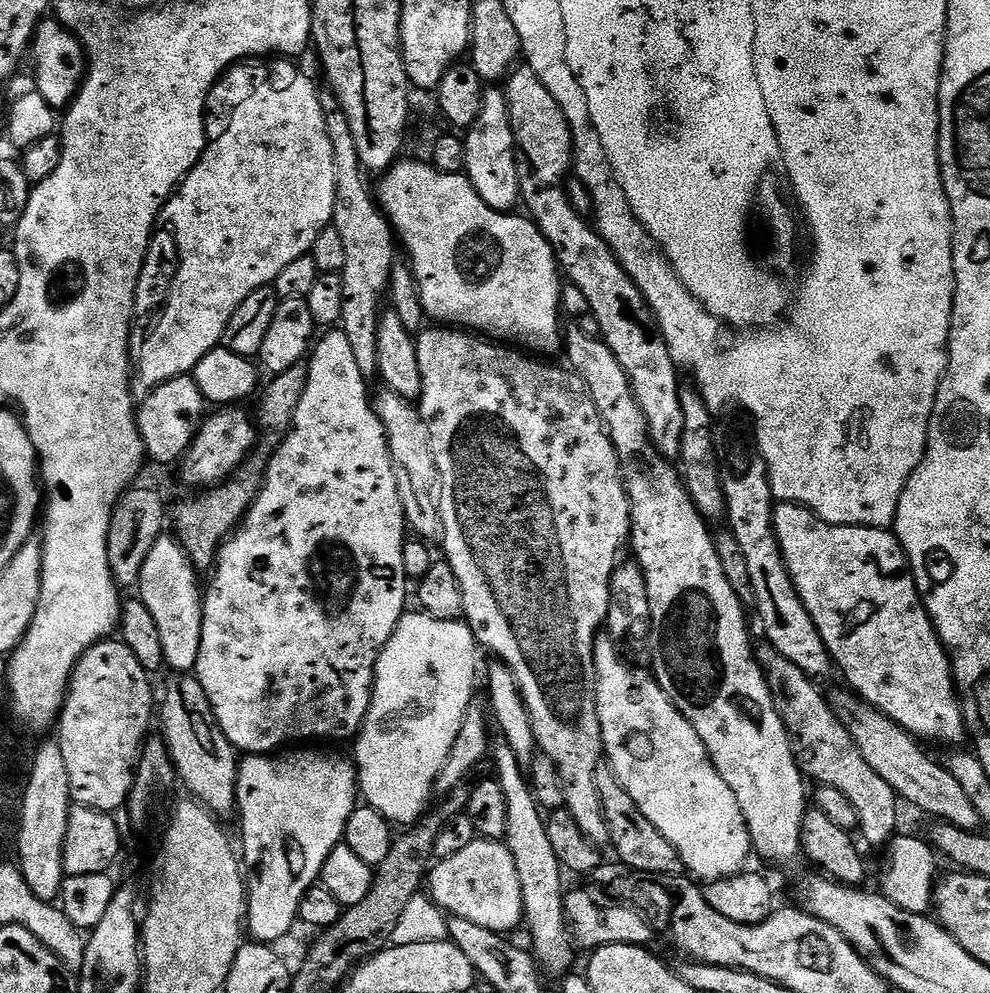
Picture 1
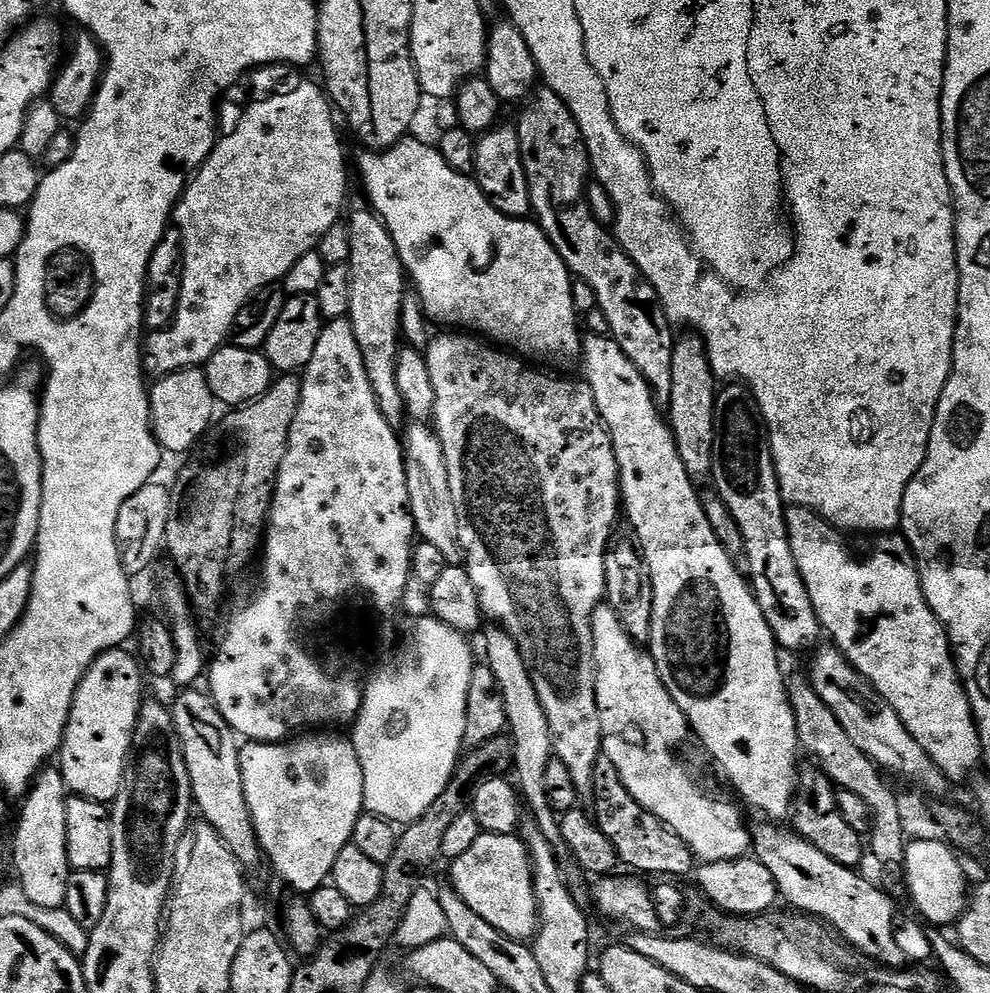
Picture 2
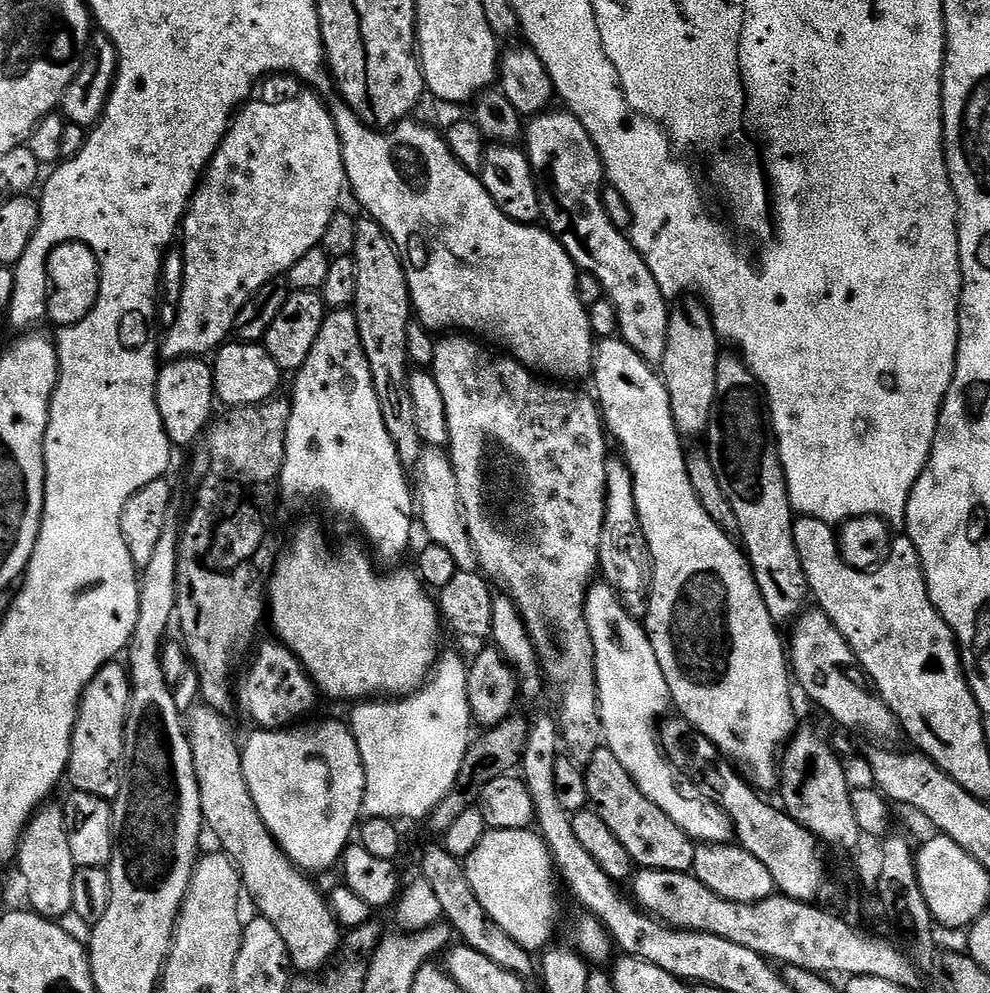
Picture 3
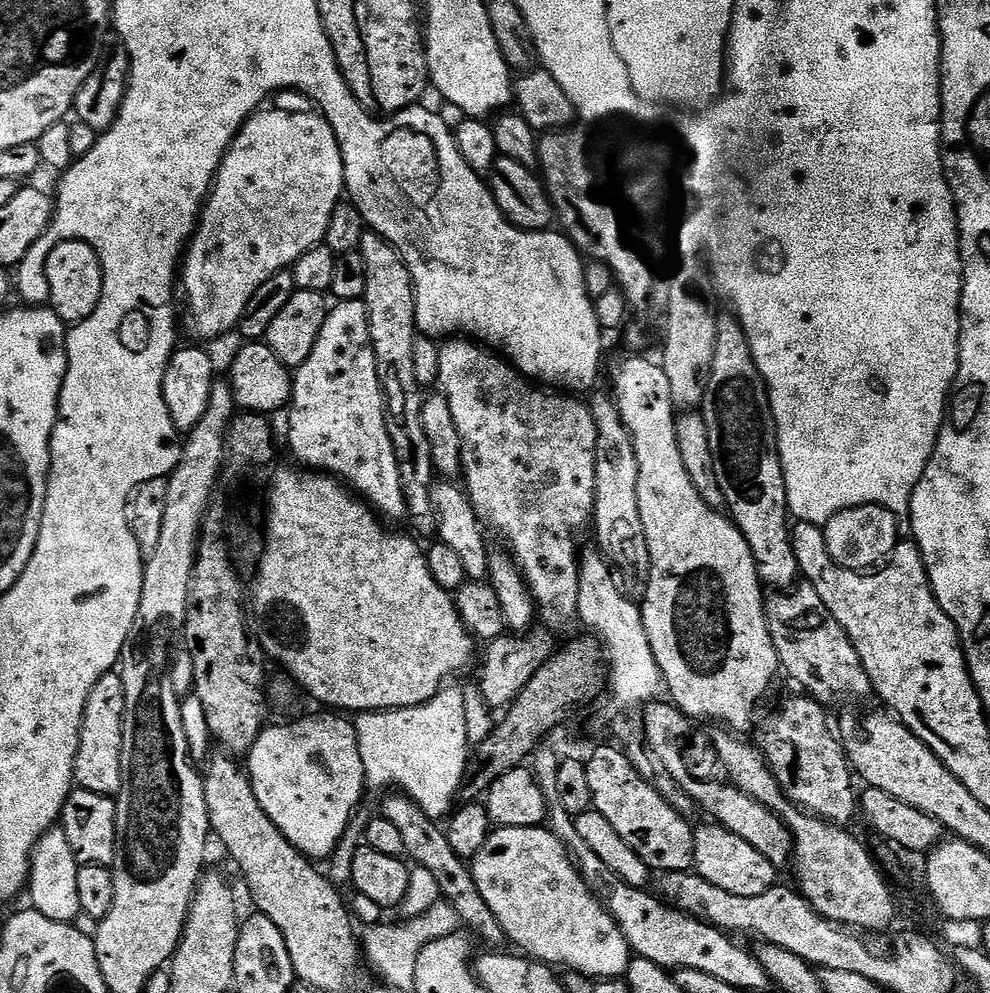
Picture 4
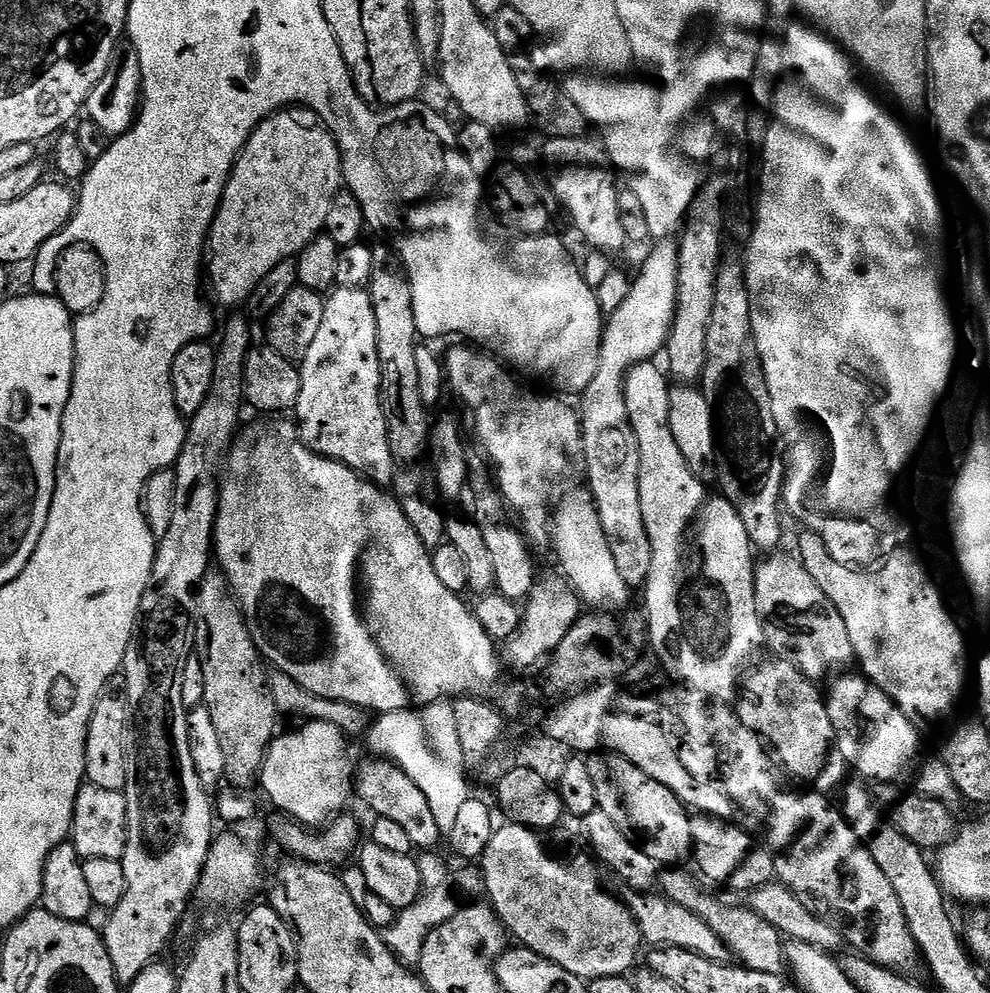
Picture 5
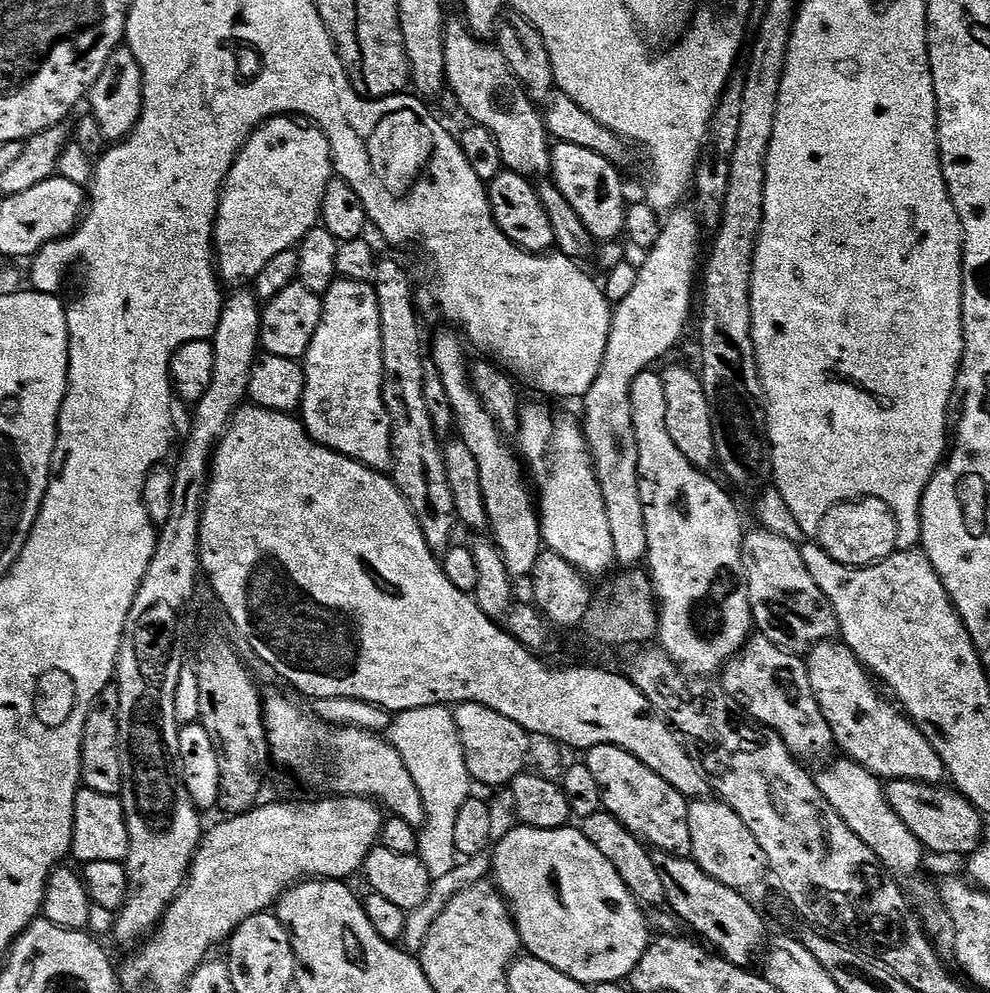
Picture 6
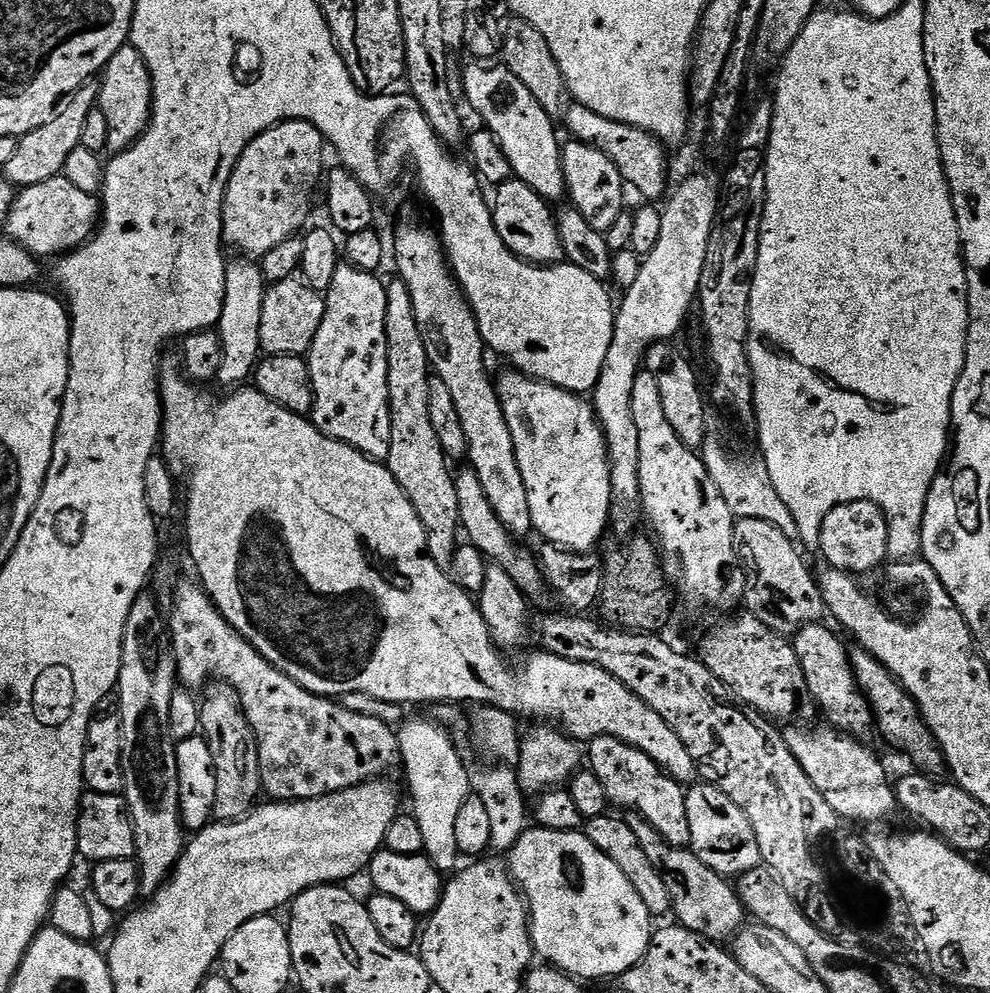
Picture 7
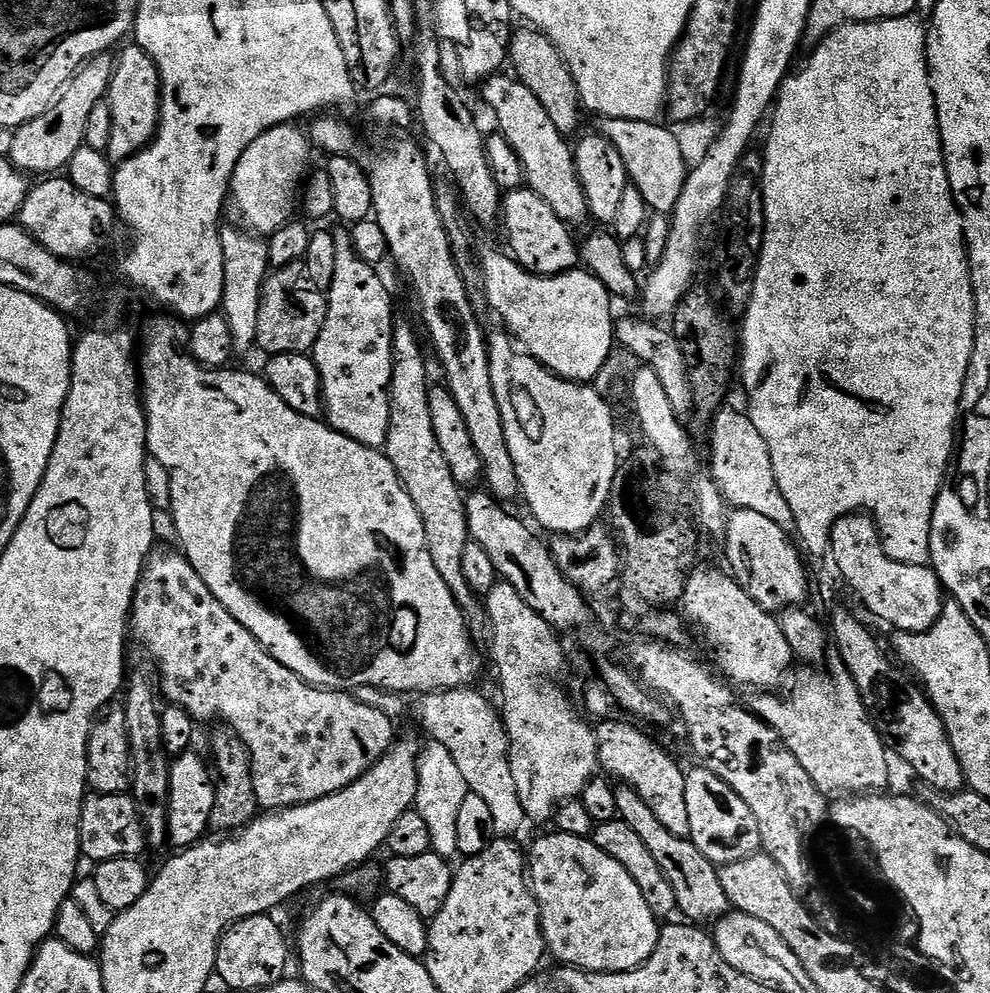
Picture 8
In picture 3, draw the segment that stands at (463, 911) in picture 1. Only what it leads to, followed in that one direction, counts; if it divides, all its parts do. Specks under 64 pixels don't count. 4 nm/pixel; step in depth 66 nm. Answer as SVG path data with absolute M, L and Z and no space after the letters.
M489 830L463 861L463 866L470 890L474 890L478 902L482 902L482 910L486 910L490 919L498 922L518 946L536 954L553 943L552 931L560 916L561 889L556 865L539 831Z

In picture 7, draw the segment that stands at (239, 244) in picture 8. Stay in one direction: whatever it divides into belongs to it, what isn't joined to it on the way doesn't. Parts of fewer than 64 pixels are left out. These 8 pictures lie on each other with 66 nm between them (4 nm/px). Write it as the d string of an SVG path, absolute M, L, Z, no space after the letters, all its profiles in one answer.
M259 263L228 264L226 270L226 302L222 302L222 318L218 325L222 342L222 366L218 366L216 380L228 386L244 386L253 379L256 365L262 359L260 331L262 330L262 302L266 281Z

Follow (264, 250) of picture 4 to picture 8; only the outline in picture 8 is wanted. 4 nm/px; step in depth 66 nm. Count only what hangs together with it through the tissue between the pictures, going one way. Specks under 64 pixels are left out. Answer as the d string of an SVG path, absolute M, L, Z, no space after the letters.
M295 123L279 124L266 130L250 146L238 162L232 175L231 199L236 199L236 208L253 233L267 238L274 230L286 226L297 215L298 205L302 200L302 189L306 184L312 164L314 145L309 133L304 132Z

